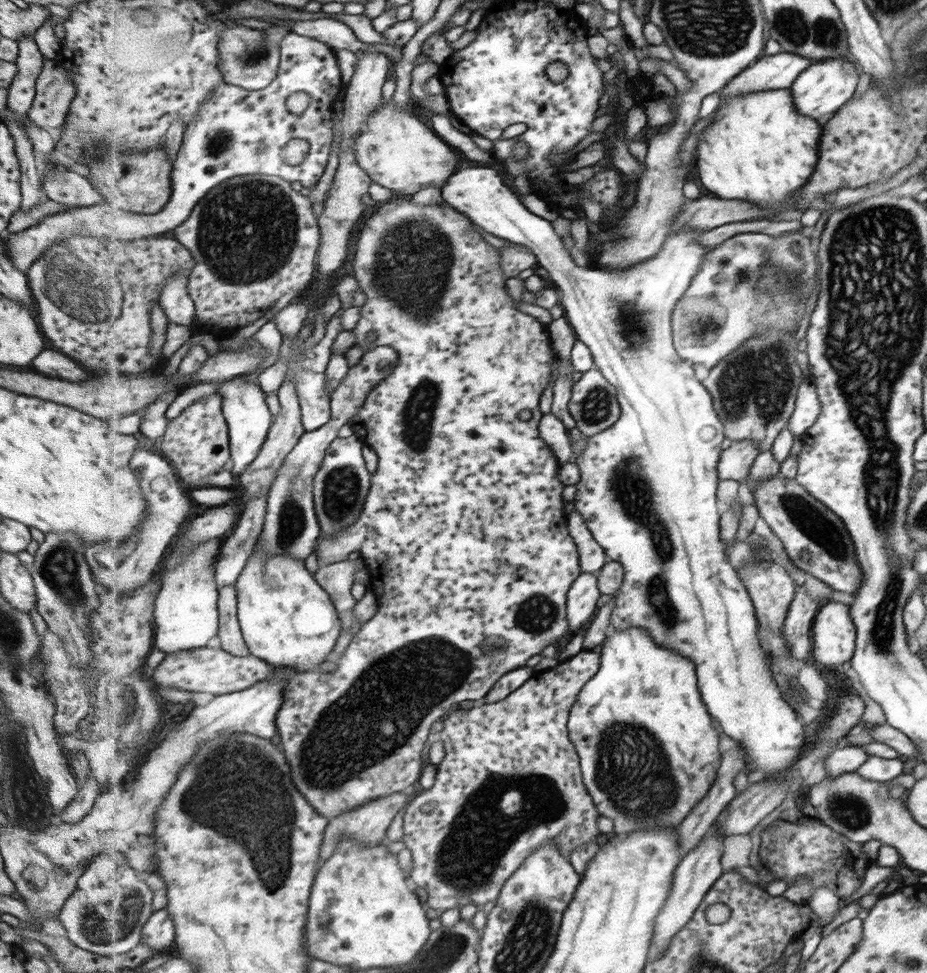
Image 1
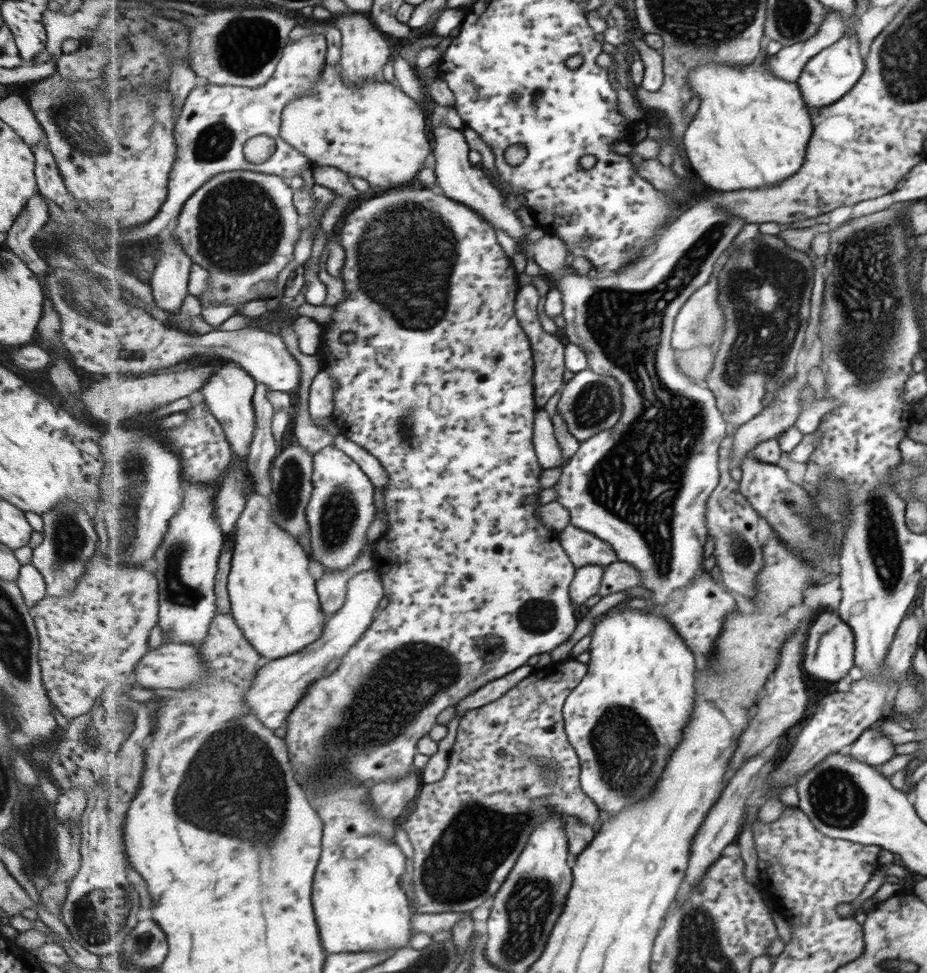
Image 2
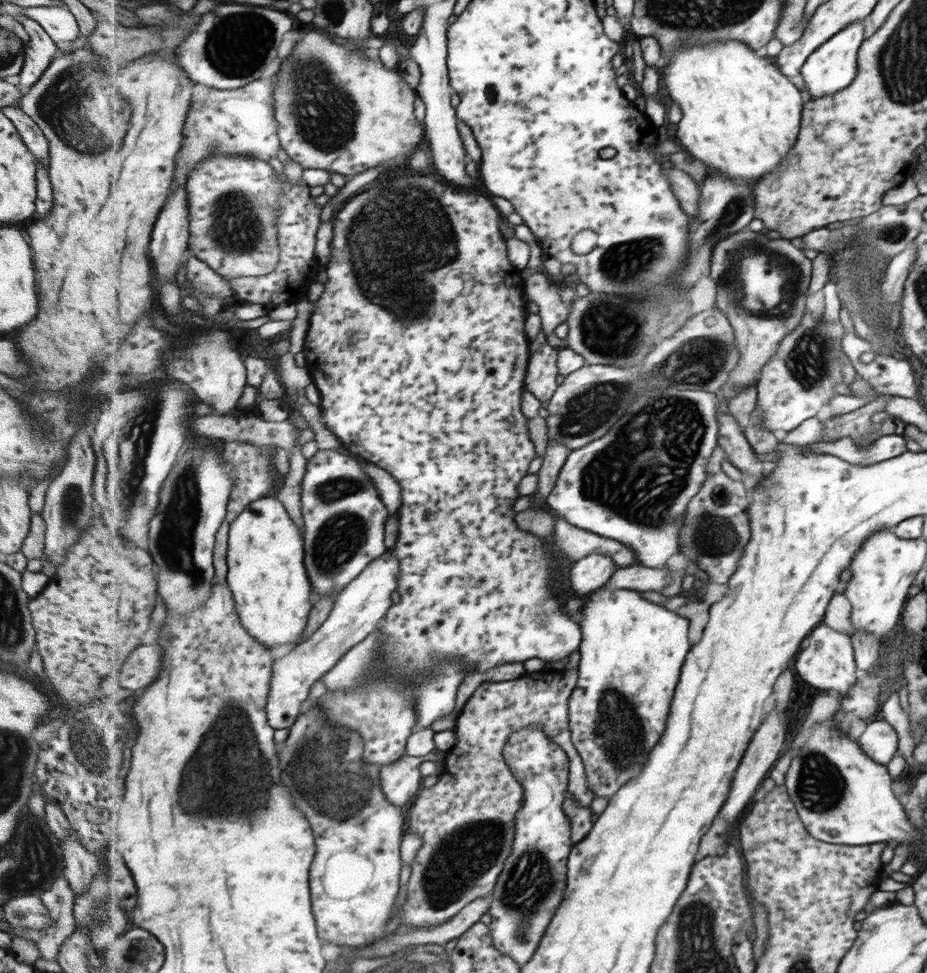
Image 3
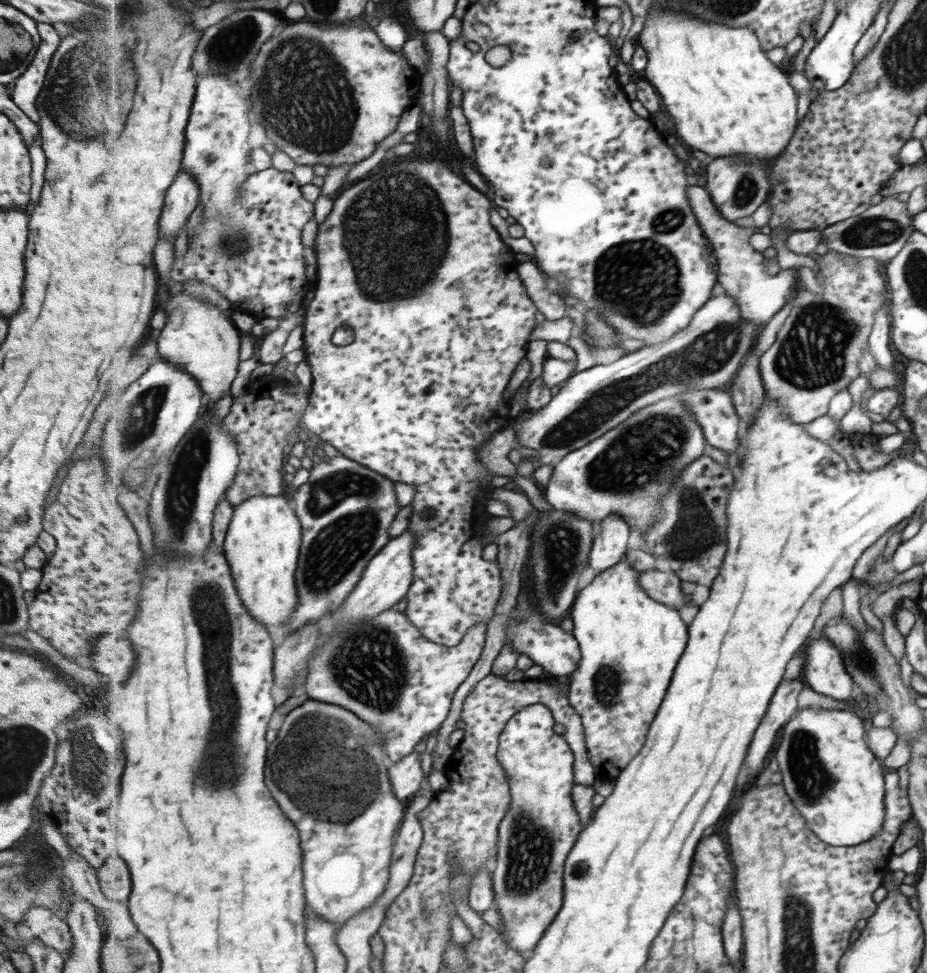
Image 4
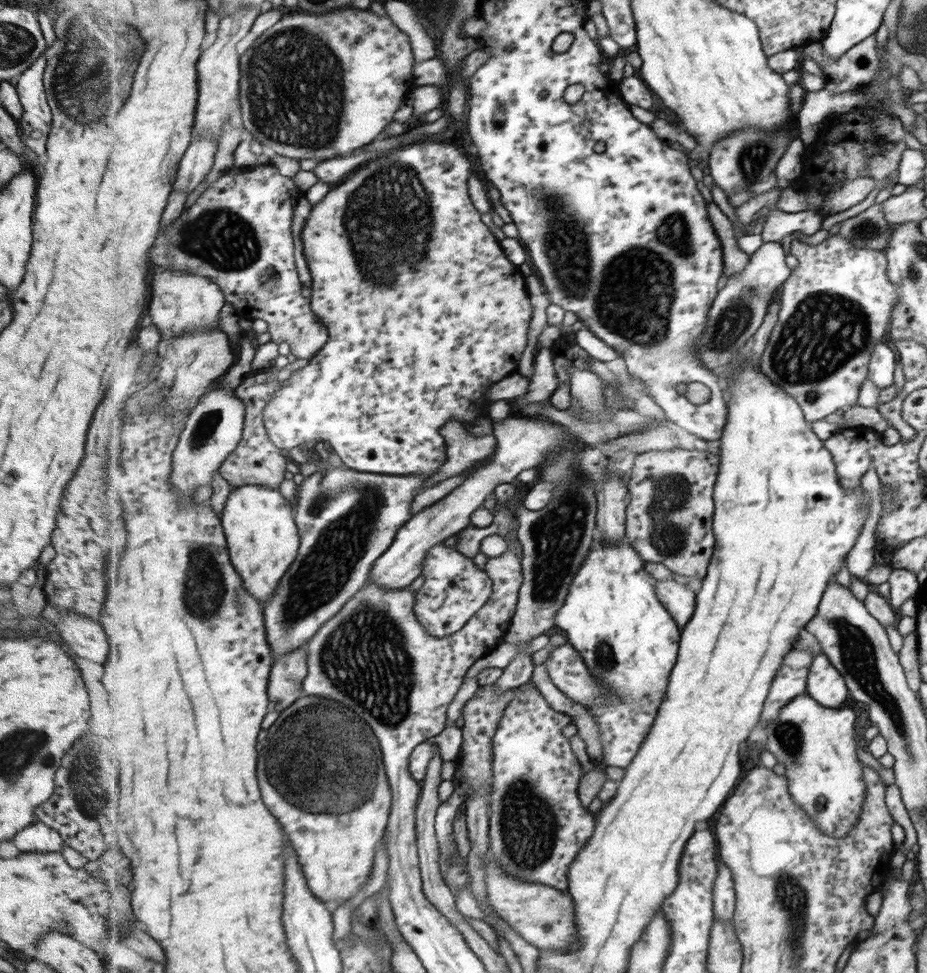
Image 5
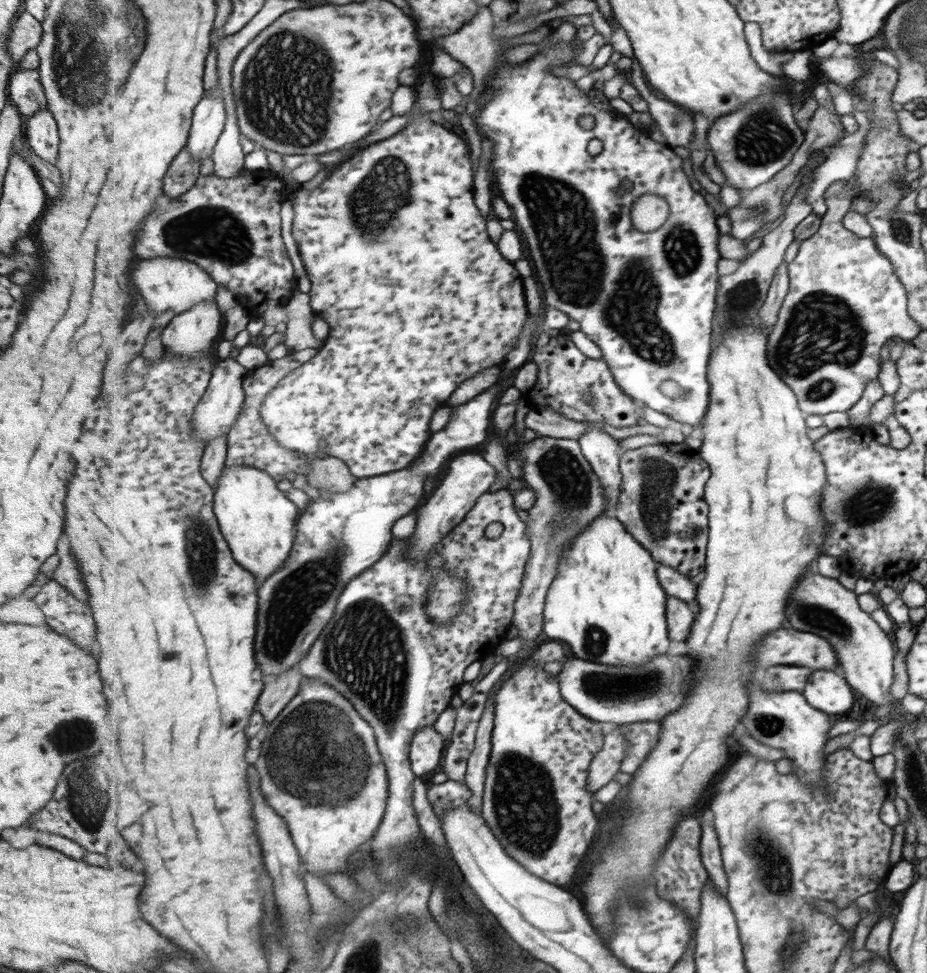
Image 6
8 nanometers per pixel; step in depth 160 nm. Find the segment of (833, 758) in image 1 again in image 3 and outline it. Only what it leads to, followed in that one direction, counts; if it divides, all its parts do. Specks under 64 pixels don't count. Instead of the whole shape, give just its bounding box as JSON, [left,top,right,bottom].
[856,719,898,764]

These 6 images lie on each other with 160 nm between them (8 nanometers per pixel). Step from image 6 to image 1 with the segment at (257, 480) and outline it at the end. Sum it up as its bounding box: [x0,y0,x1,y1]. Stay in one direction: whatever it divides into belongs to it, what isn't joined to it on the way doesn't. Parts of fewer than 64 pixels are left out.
[235,544,343,673]

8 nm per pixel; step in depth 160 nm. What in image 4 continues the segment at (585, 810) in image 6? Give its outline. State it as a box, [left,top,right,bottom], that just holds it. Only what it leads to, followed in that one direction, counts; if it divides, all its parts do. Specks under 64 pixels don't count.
[492,705,584,955]

